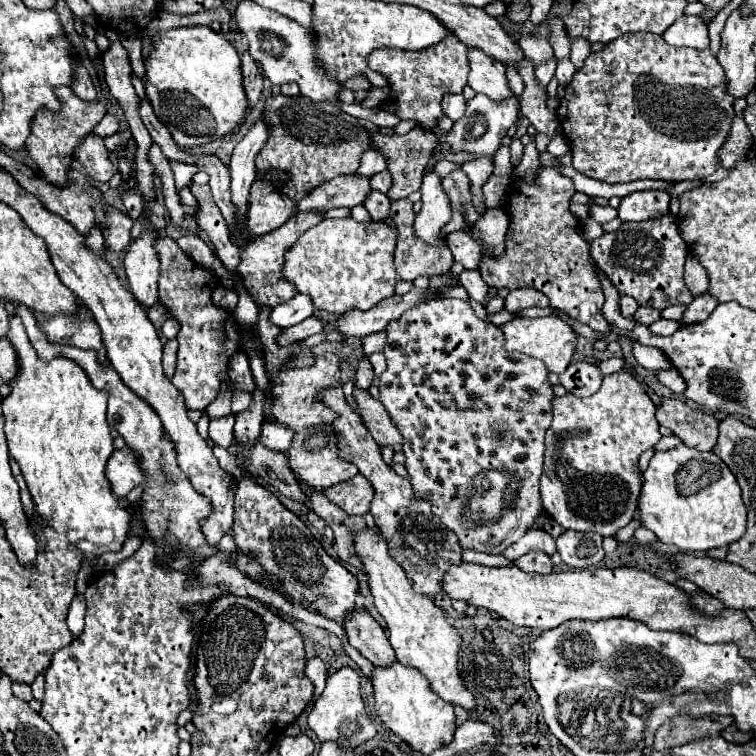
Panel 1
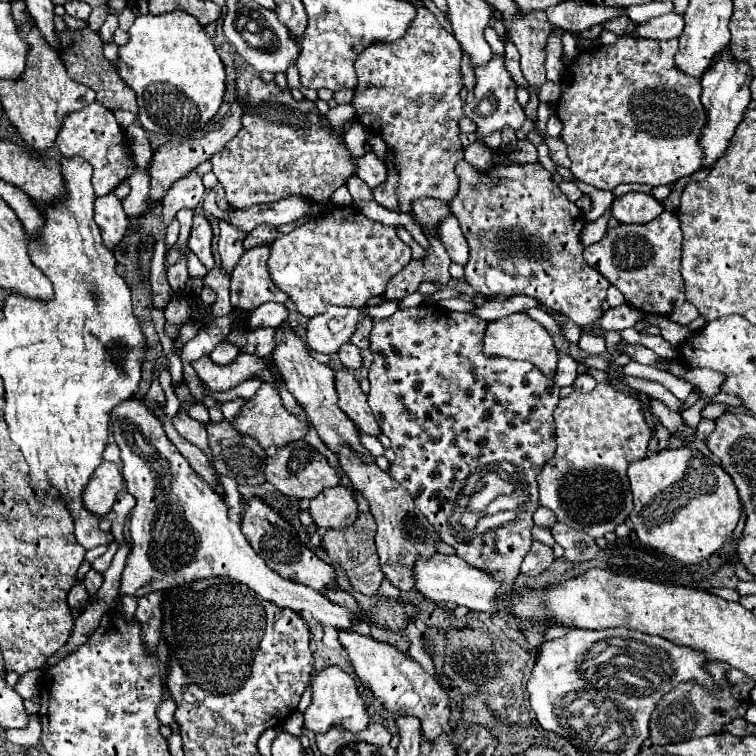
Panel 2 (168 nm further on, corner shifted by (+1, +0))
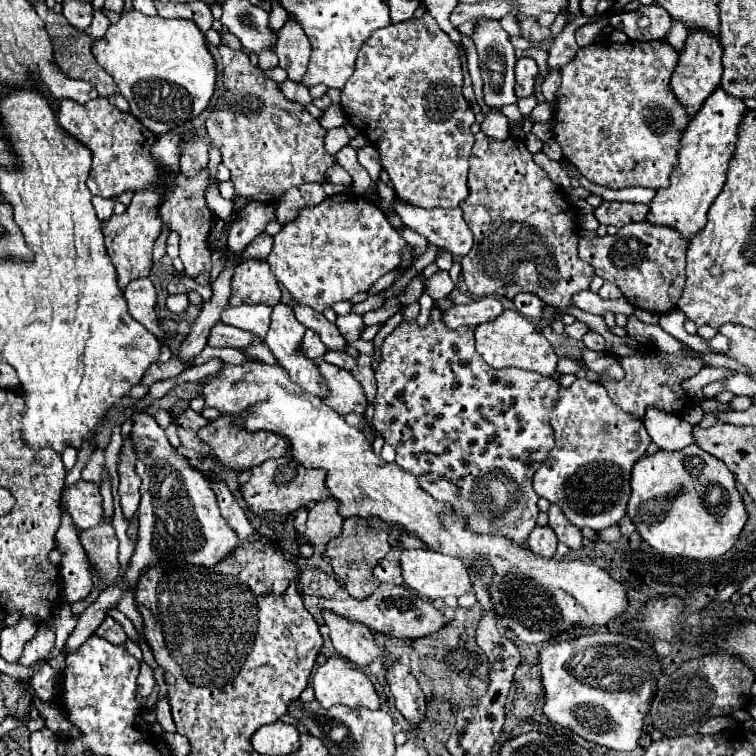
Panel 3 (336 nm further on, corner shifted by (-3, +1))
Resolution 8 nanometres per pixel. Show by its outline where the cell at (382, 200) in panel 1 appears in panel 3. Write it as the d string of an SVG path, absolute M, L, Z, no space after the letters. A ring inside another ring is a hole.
M334 163L328 171L326 171L326 179L330 181L330 183L342 183L342 185L352 185L352 181L350 181L350 177L346 175L346 171L338 165L338 163Z

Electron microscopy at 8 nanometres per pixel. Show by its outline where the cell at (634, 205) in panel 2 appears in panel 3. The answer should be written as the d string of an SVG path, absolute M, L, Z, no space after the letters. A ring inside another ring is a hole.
M602 203L596 211L594 211L596 219L602 225L616 225L616 227L624 227L628 223L642 223L646 221L648 215L648 205L642 203Z

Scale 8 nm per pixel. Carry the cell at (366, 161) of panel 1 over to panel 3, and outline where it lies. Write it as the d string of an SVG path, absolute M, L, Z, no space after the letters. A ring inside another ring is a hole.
M330 129L328 133L326 133L326 139L324 139L326 143L326 149L328 149L328 153L332 153L332 149L340 149L340 147L344 147L344 145L348 145L348 135L346 135L346 131L344 129Z

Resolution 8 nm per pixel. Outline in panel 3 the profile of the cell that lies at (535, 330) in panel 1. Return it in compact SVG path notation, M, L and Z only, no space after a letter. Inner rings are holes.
M504 311L500 317L494 321L482 323L480 327L474 329L476 337L476 351L482 355L482 359L494 367L494 369L504 369L504 367L520 367L528 371L536 371L540 375L552 375L556 371L558 357L554 353L554 347L548 343L548 339L536 331L536 327L522 317L518 311Z

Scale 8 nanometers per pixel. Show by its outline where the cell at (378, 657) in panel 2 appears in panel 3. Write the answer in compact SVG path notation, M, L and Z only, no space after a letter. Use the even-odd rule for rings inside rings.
M322 609L324 623L330 627L330 639L334 649L354 665L366 667L372 661L386 661L384 651L376 647L372 633L368 627L360 623L352 623L350 619L342 619L342 615L336 615L334 611Z

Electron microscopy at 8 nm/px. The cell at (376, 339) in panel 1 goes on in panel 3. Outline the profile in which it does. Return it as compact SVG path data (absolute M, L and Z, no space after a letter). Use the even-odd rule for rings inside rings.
M348 313L348 315L340 315L334 323L338 327L338 331L344 333L344 337L348 341L356 341L360 339L360 333L364 331L364 325L362 325L362 317L356 315L356 313Z

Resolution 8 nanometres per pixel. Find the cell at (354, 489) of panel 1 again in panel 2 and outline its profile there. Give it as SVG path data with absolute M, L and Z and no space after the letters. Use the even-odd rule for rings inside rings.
M334 486L310 500L308 510L318 528L346 528L358 518L356 492L350 486Z

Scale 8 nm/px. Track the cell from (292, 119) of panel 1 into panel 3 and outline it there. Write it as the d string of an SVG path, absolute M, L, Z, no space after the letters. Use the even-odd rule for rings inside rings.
M226 45L218 47L224 69L224 93L214 105L210 117L206 119L206 131L214 145L222 147L222 163L232 173L232 183L236 187L236 197L246 197L250 201L266 201L280 199L280 195L292 187L302 183L324 183L324 173L330 165L334 165L334 157L324 151L324 129L318 119L314 119L300 103L288 101L278 83L264 77L262 71L250 65L246 53L238 49L230 49Z

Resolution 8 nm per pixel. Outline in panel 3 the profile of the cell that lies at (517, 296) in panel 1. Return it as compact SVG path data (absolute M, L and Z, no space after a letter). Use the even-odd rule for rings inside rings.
M494 297L474 299L466 305L452 305L444 311L442 321L446 327L476 327L480 323L488 323L496 319L504 311L502 303Z

